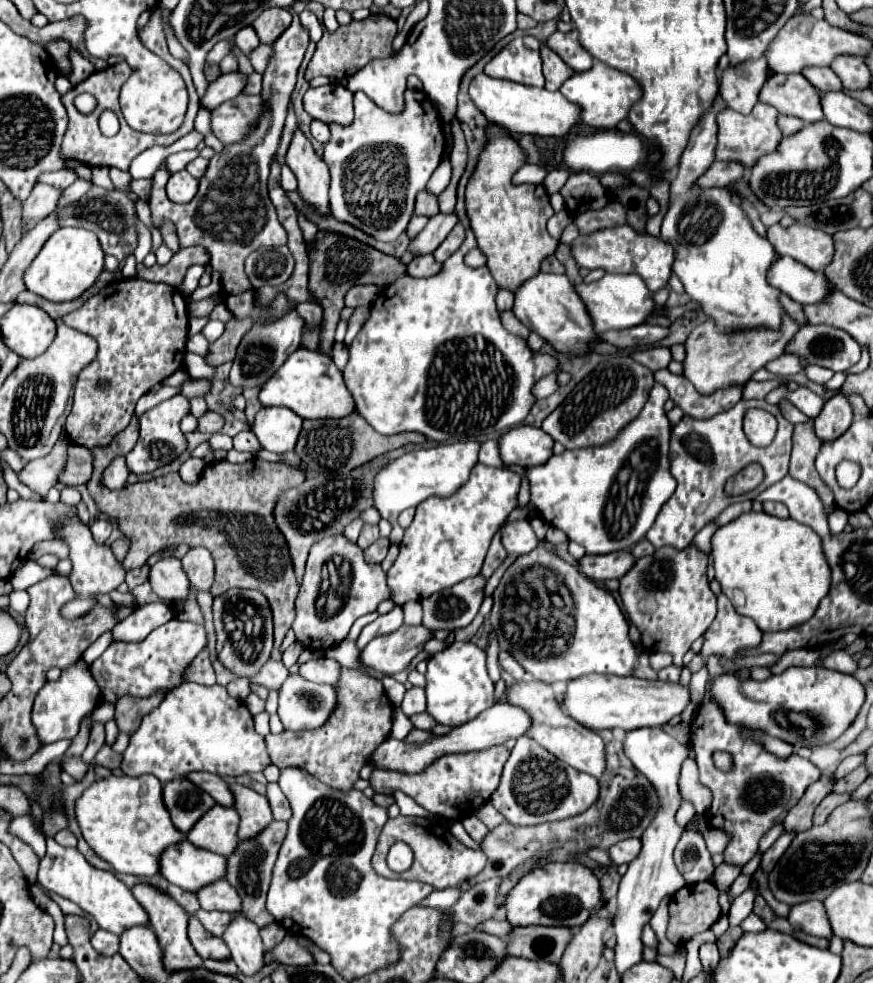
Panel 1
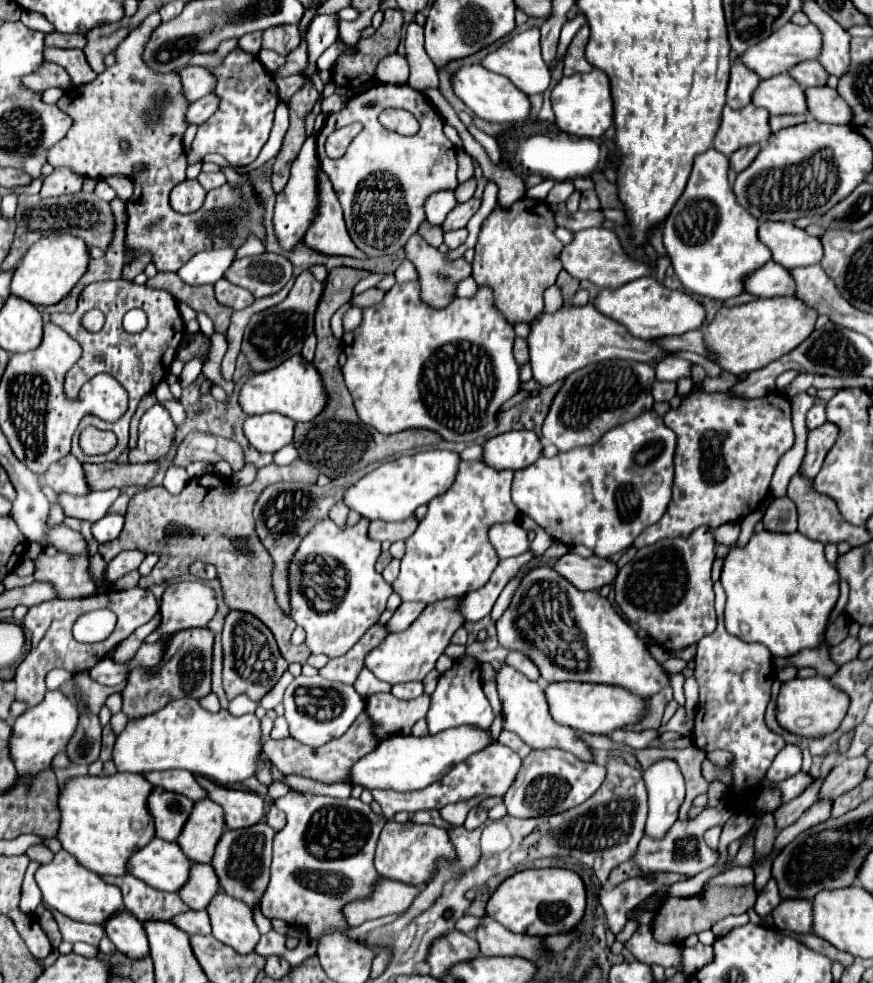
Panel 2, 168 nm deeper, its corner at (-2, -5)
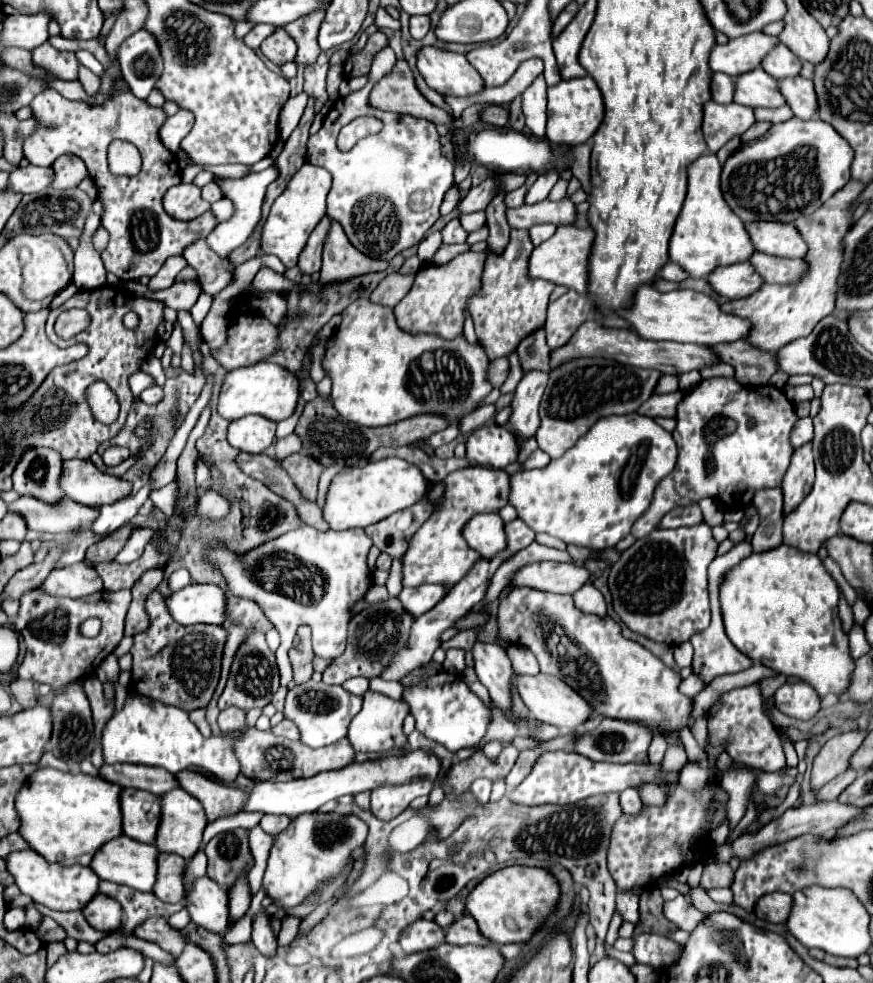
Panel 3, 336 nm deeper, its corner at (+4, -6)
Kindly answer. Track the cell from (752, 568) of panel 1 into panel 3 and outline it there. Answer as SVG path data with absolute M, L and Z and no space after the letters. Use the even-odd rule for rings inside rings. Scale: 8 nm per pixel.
M789 545L751 553L745 561L737 563L733 571L725 571L725 579L721 579L719 587L723 623L733 645L753 661L771 667L775 673L801 677L805 683L815 687L821 697L827 693L841 695L847 689L849 675L853 671L847 635L841 631L841 621L837 615L837 601L839 585L827 573L819 557L815 553L797 551L797 547Z

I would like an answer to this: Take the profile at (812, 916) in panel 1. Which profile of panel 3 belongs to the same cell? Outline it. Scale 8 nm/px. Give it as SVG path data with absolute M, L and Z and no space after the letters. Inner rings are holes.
M769 893L761 897L755 905L755 915L767 923L783 925L785 919L789 919L789 909L793 907L793 897L787 893Z

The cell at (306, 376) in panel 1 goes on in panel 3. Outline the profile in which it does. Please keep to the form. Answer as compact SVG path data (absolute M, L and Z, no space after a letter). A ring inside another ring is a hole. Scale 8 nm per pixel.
M261 361L261 363L249 365L249 367L229 371L229 375L221 387L217 411L221 417L225 417L229 421L241 419L251 413L263 415L271 421L283 421L295 413L297 401L299 401L299 379L293 377L293 373L287 367L269 363L269 361Z

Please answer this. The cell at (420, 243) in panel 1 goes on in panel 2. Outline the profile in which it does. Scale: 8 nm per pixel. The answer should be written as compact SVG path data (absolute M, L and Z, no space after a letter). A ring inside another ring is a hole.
M471 198L465 204L457 204L453 208L453 212L447 216L447 220L443 224L443 232L465 228L467 222L469 222L469 218L479 210L479 206L481 206L481 198Z

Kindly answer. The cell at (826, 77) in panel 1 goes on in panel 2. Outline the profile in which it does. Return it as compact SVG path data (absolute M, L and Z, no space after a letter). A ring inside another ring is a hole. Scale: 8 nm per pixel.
M803 60L789 70L789 76L793 76L801 86L823 86L829 74L817 60Z

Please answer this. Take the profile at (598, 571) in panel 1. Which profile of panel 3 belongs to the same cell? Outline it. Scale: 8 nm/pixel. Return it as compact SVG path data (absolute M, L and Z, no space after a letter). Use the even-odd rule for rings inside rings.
M533 563L523 567L513 579L513 587L533 587L541 591L553 591L553 593L575 593L585 583L589 583L591 571L577 563Z

